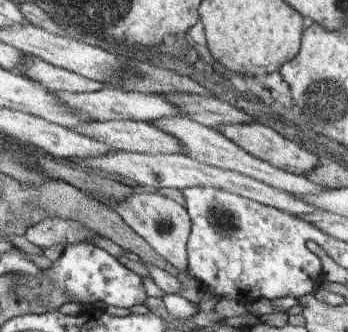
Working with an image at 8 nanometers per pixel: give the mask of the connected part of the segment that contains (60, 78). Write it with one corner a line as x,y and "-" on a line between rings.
24,56
17,65
16,73
29,77
40,83
51,92
94,93
102,90
106,85
96,80
85,78
77,73
57,68
34,56

